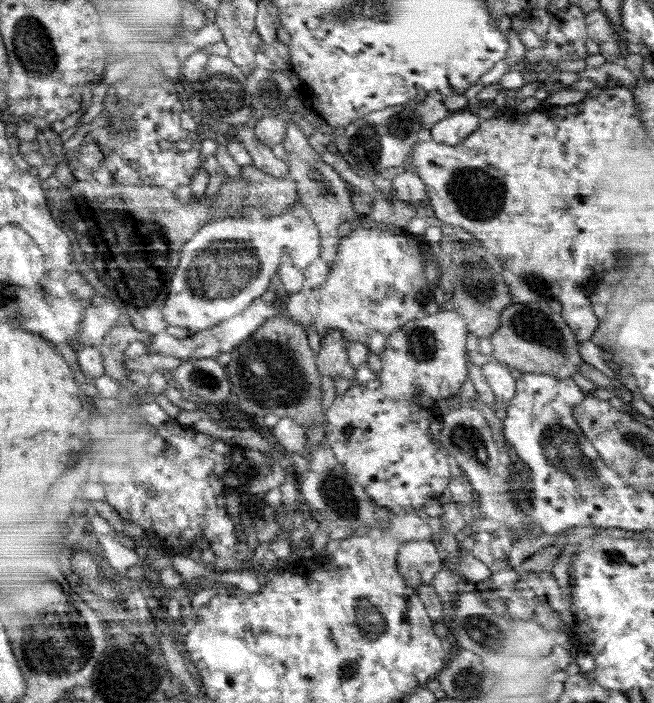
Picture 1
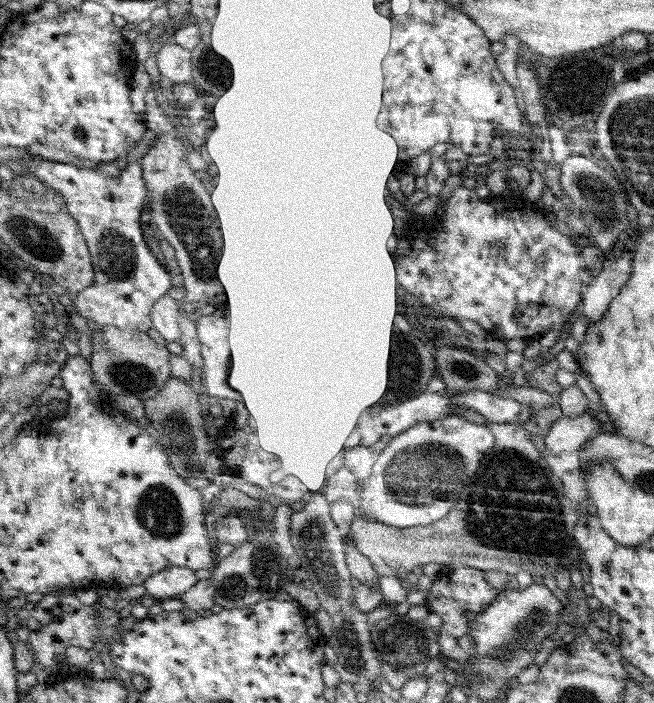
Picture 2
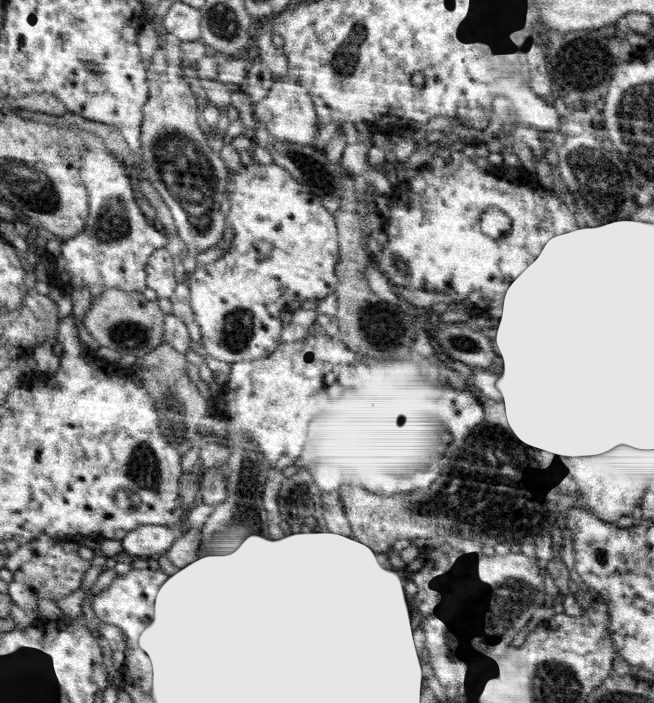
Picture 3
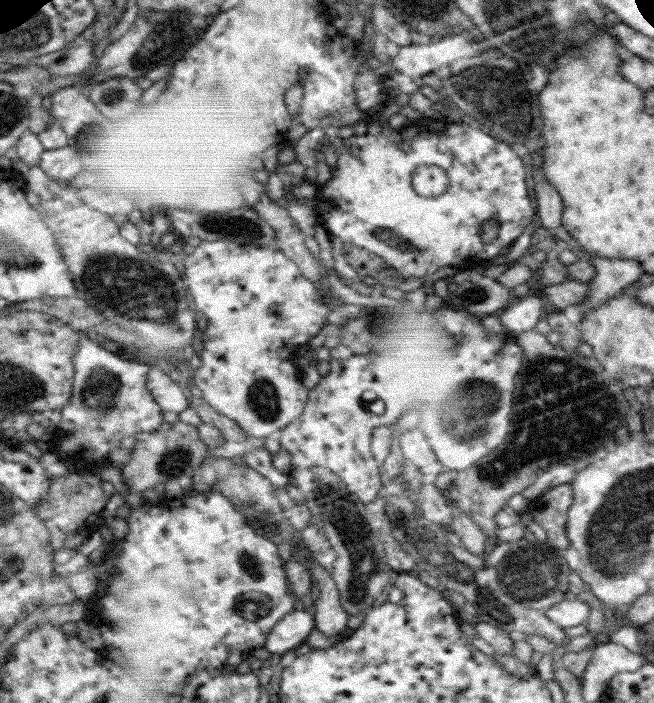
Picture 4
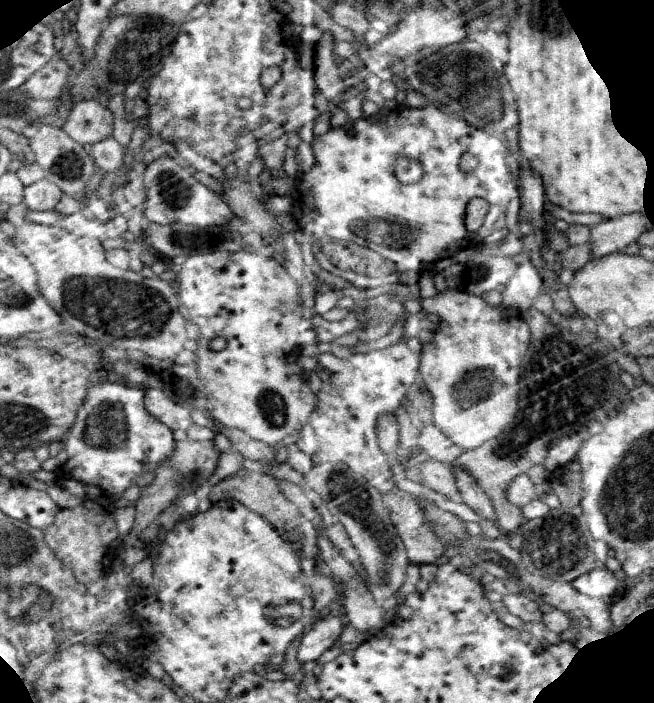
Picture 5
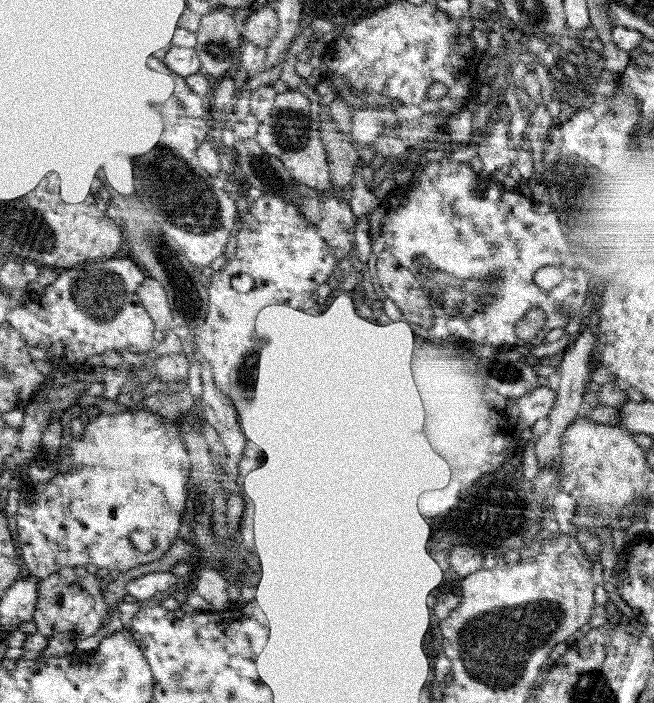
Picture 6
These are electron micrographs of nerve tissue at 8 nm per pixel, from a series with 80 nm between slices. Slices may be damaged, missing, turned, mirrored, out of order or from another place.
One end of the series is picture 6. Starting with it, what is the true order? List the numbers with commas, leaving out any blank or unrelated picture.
6, 5, 4, 3, 2, 1

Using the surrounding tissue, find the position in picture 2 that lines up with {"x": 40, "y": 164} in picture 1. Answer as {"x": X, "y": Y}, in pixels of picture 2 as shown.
{"x": 589, "y": 608}

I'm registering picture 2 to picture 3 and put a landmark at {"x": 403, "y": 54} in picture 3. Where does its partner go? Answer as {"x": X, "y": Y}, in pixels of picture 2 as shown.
{"x": 397, "y": 83}

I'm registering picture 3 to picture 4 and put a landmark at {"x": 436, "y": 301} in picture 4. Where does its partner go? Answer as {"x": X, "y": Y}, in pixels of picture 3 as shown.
{"x": 439, "y": 330}

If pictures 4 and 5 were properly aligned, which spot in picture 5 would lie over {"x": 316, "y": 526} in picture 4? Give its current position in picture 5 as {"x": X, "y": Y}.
{"x": 337, "y": 526}

